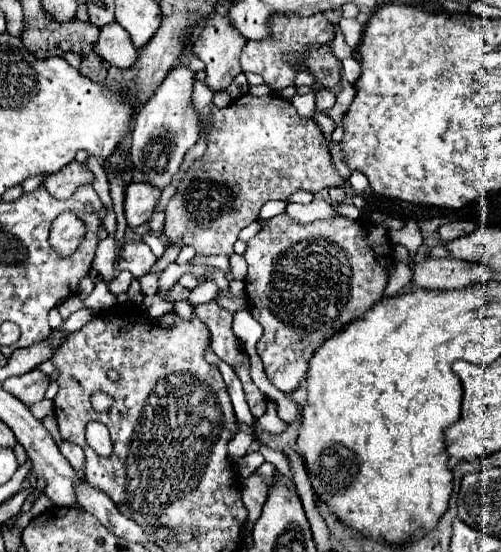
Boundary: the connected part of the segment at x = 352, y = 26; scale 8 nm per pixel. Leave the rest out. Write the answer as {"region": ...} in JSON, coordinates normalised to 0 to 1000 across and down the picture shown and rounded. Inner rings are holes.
{"region":[[[683,33],[683,36],[679,36],[679,54],[687,58],[691,80],[699,80],[699,87],[711,87],[711,83],[719,80],[719,69],[723,69],[727,47],[723,47],[715,36],[695,36],[695,33]]]}

